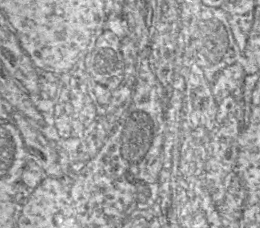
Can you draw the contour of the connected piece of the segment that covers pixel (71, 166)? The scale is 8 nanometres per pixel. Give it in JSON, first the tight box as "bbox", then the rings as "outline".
{"bbox":[36,125,86,175],"outline":[[[55,125],[36,127],[43,135],[55,145],[59,155],[61,170],[66,175],[73,175],[80,171],[86,161],[79,160],[79,146],[82,139],[77,137],[63,138],[59,135]]]}

